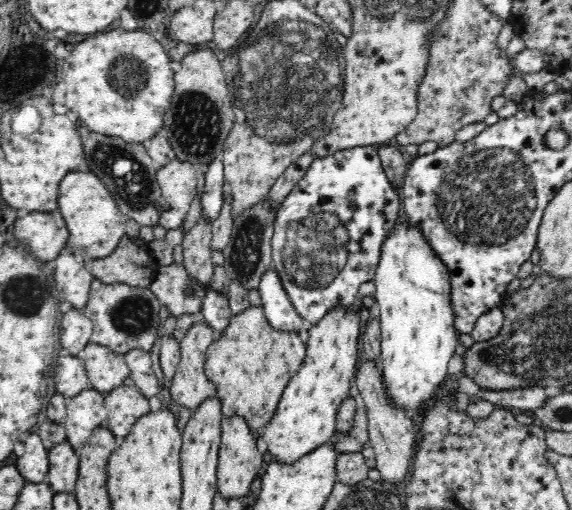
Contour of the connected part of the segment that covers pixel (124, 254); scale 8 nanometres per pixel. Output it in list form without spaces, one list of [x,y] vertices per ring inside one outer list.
[[[125,235],[108,257],[85,260],[85,266],[94,278],[106,285],[125,283],[146,289],[156,277],[160,265],[148,248],[140,247]]]

